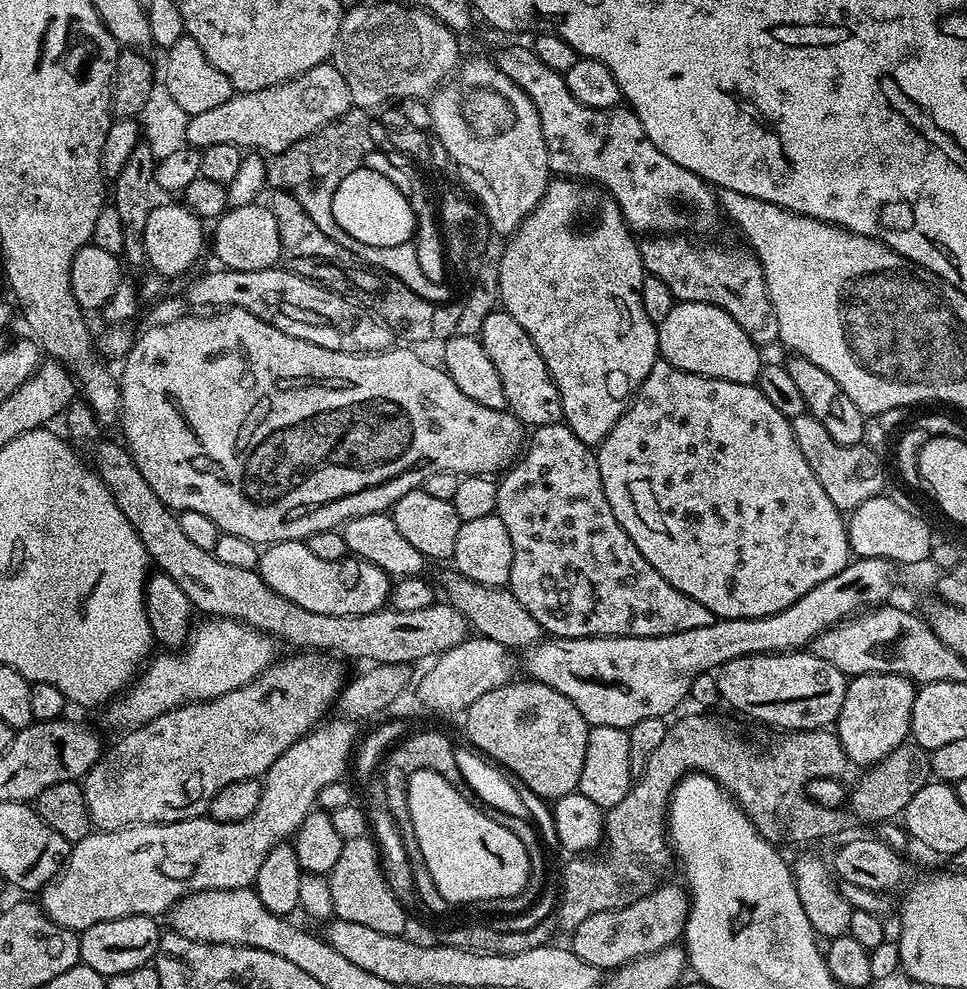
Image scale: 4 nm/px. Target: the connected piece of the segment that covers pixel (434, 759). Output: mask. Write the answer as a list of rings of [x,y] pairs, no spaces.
[[[416,732],[405,736],[399,743],[395,745],[388,752],[386,759],[382,764],[382,773],[384,772],[384,796],[386,801],[386,807],[389,812],[392,813],[392,819],[396,821],[396,829],[400,832],[402,838],[402,846],[406,850],[408,855],[408,865],[423,864],[426,865],[426,858],[422,858],[422,850],[418,846],[418,837],[414,835],[414,822],[410,819],[410,806],[408,805],[408,781],[407,777],[412,776],[418,770],[434,770],[438,774],[445,776],[455,788],[463,789],[465,787],[462,774],[458,770],[458,766],[455,764],[455,750],[457,745],[452,742],[448,736],[443,736],[440,732]]]

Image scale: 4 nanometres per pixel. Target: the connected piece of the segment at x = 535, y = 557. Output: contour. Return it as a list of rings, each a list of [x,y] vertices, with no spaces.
[[[561,422],[558,424],[541,424],[535,429],[536,432],[527,437],[526,447],[523,449],[522,455],[503,473],[504,480],[499,481],[499,494],[498,494],[498,506],[495,510],[495,515],[502,518],[502,522],[506,526],[510,538],[512,539],[512,573],[510,574],[509,583],[510,591],[518,598],[518,602],[522,602],[522,606],[526,606],[526,610],[530,610],[530,614],[534,614],[534,618],[544,627],[547,633],[550,633],[556,638],[567,638],[569,636],[665,636],[666,634],[674,634],[675,632],[681,632],[682,630],[694,630],[698,626],[710,626],[713,622],[712,611],[710,611],[706,606],[702,606],[694,598],[685,596],[683,592],[677,590],[669,581],[665,580],[663,576],[657,572],[656,568],[649,562],[649,560],[641,554],[638,550],[638,546],[634,546],[634,542],[626,534],[626,530],[618,522],[618,518],[614,518],[614,510],[610,510],[610,502],[606,498],[604,493],[604,487],[602,486],[602,474],[600,473],[600,467],[596,461],[596,452],[593,451],[589,445],[582,443],[575,436],[572,431],[568,429],[567,424]]]

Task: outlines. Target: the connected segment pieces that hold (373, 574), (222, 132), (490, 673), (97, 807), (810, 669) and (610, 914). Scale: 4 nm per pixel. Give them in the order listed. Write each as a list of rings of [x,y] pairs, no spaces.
[[[283,540],[267,545],[260,553],[260,576],[278,594],[298,602],[314,614],[370,614],[381,611],[390,600],[390,577],[378,566],[359,558],[326,562],[314,558],[303,540]]]
[[[335,63],[319,64],[281,84],[275,84],[262,90],[253,92],[236,92],[222,106],[214,106],[197,116],[188,118],[186,126],[187,143],[191,147],[206,149],[218,146],[222,142],[230,142],[234,146],[245,150],[259,150],[264,154],[277,154],[298,143],[300,139],[314,135],[320,128],[334,123],[340,116],[344,116],[354,107],[352,87],[348,84],[348,77],[344,75]]]
[[[479,634],[469,635],[467,640],[446,650],[431,661],[432,669],[420,680],[420,700],[432,708],[437,708],[440,712],[463,713],[474,702],[478,702],[478,698],[482,698],[482,694],[490,694],[490,690],[498,690],[504,684],[513,683],[512,671],[518,668],[518,660],[517,657],[515,660],[512,656],[515,655],[506,646],[502,646],[502,642],[494,642]]]
[[[308,654],[298,655],[302,656],[292,656],[286,660],[277,659],[259,678],[252,680],[238,690],[230,690],[226,694],[222,694],[218,698],[207,702],[186,704],[183,708],[176,708],[172,712],[167,712],[158,718],[154,718],[149,724],[142,725],[141,728],[125,731],[121,735],[124,737],[109,752],[107,749],[101,755],[100,761],[82,777],[86,806],[90,810],[90,818],[93,825],[101,832],[113,832],[119,828],[130,828],[133,824],[169,824],[179,820],[189,820],[195,816],[203,816],[207,813],[214,794],[218,794],[218,790],[222,790],[222,786],[226,786],[230,782],[238,782],[239,780],[255,780],[268,773],[270,766],[274,766],[274,762],[283,752],[290,750],[290,746],[294,746],[294,742],[298,742],[305,734],[317,727],[329,715],[327,712],[331,708],[333,711],[334,705],[340,699],[340,690],[346,683],[346,675],[344,676],[342,669],[336,666],[326,666],[308,657],[311,656]]]
[[[789,650],[769,654],[754,654],[734,658],[720,668],[715,669],[718,694],[724,704],[738,708],[766,724],[773,724],[779,730],[824,730],[835,725],[838,714],[842,710],[844,695],[848,689],[849,677],[839,672],[830,662],[818,658],[810,650]]]
[[[661,883],[650,894],[638,898],[638,902],[630,902],[630,906],[590,914],[586,922],[571,931],[572,952],[578,954],[582,962],[590,962],[590,966],[617,970],[633,960],[675,945],[684,935],[690,907],[689,893],[681,885],[680,888],[676,884]]]

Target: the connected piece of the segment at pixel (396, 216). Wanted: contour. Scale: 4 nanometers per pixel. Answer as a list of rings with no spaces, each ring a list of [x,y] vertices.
[[[363,166],[347,175],[335,190],[333,216],[346,236],[374,247],[398,246],[411,241],[417,227],[412,202],[404,197],[397,184]]]

